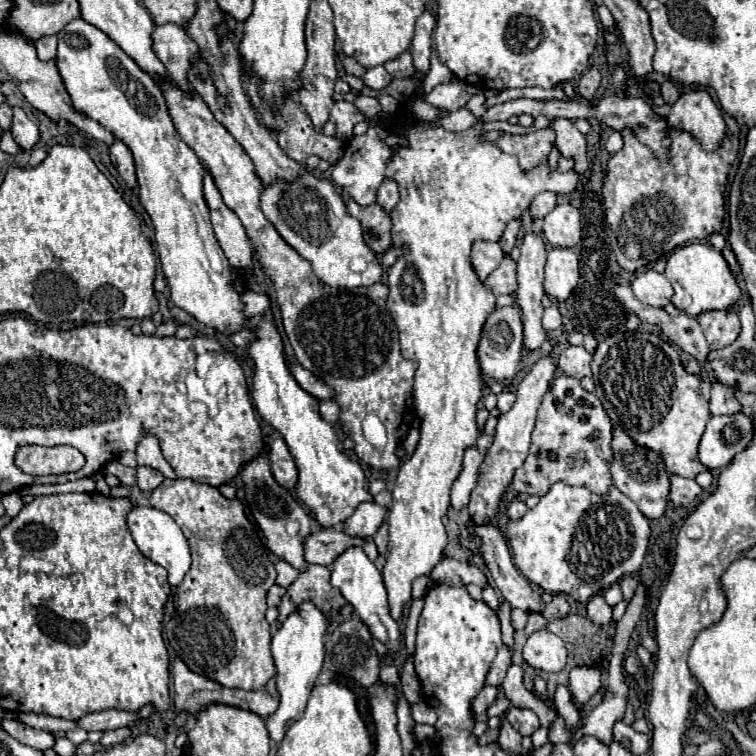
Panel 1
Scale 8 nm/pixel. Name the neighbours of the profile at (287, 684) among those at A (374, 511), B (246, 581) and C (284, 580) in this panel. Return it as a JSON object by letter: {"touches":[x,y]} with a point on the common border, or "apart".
{"A":"apart","B":{"touches":[271,653]},"C":"apart"}

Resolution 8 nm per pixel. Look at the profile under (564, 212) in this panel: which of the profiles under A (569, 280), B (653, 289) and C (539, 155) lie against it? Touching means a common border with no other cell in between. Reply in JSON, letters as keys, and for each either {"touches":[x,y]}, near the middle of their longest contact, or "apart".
{"A":{"touches":[561,246]},"B":"apart","C":"apart"}

